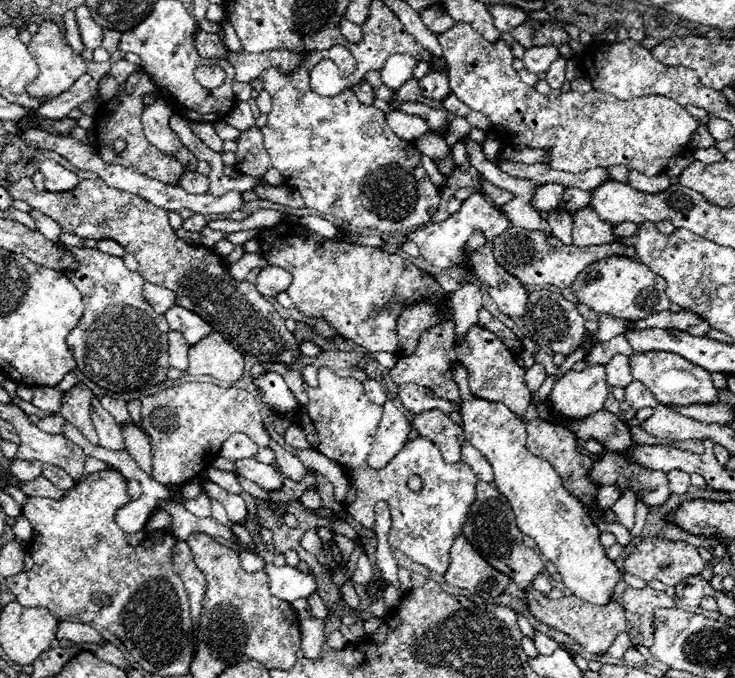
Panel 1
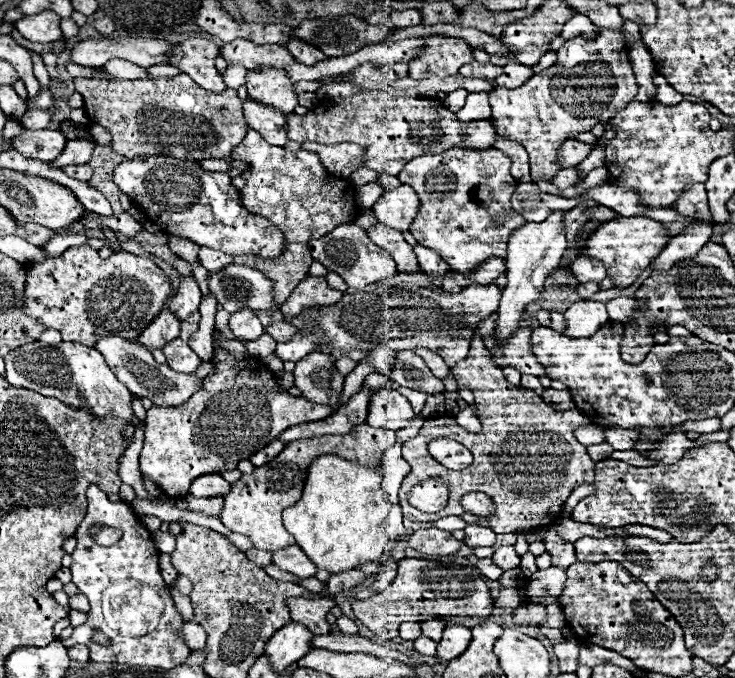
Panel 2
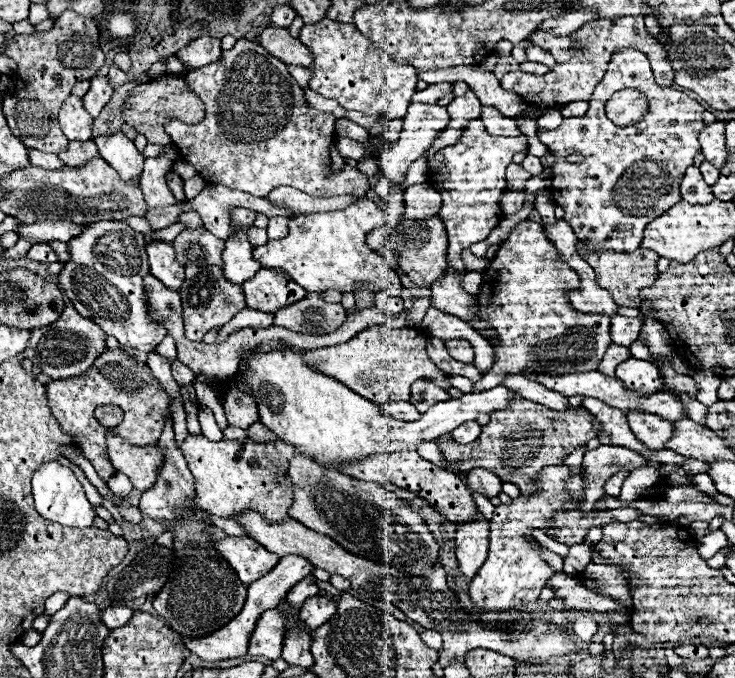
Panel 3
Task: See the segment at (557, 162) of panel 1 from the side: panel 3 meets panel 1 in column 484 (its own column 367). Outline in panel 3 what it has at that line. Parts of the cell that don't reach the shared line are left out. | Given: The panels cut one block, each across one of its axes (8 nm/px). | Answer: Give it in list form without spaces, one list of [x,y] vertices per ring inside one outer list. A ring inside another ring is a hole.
[[[328,18],[316,24],[304,24],[300,32],[300,42],[304,42],[314,56],[312,66],[310,66],[312,78],[308,82],[310,90],[314,90],[316,94],[324,98],[334,98],[346,110],[358,110],[370,116],[386,116],[388,120],[406,116],[410,98],[416,92],[418,70],[408,64],[394,62],[386,52],[380,52],[380,48],[376,50],[376,46],[368,38],[364,38],[354,24],[336,24],[334,20],[328,20]]]

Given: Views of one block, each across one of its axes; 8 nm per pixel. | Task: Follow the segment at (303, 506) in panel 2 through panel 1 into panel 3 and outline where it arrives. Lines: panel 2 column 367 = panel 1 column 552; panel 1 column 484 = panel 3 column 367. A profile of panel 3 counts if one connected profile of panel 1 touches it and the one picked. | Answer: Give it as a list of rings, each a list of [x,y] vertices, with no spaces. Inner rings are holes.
[[[290,348],[254,356],[244,376],[254,390],[260,422],[268,426],[284,444],[306,448],[298,454],[312,458],[316,464],[328,470],[336,468],[336,464],[360,462],[372,454],[418,450],[422,442],[436,440],[444,432],[452,432],[452,428],[456,428],[456,424],[464,424],[464,420],[476,420],[482,412],[492,414],[494,410],[506,408],[510,394],[516,394],[504,386],[490,388],[488,392],[464,394],[458,400],[434,404],[416,422],[402,422],[384,414],[378,404],[356,396],[356,392],[344,388],[344,384],[338,380],[308,368],[302,354]]]

